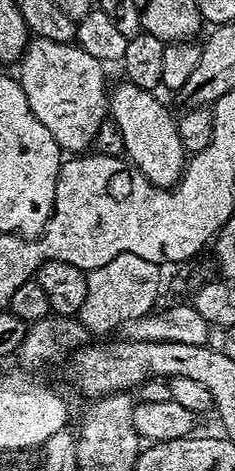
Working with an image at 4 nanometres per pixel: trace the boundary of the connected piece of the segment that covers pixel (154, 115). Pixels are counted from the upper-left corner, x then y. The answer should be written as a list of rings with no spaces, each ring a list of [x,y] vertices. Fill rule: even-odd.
[[[120,82],[120,85],[117,88],[113,87],[110,92],[110,119],[117,124],[118,130],[121,131],[127,159],[143,172],[145,178],[152,181],[154,186],[173,188],[177,180],[184,175],[186,151],[177,132],[177,117],[168,116],[167,110],[160,108],[159,102],[152,100],[152,96],[151,91],[127,82]]]

